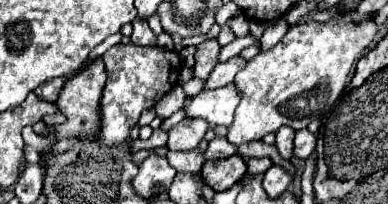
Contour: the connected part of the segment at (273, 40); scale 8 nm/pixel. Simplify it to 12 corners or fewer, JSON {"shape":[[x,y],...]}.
{"shape":[[285,18],[265,28],[263,48],[273,48],[289,30]]}

